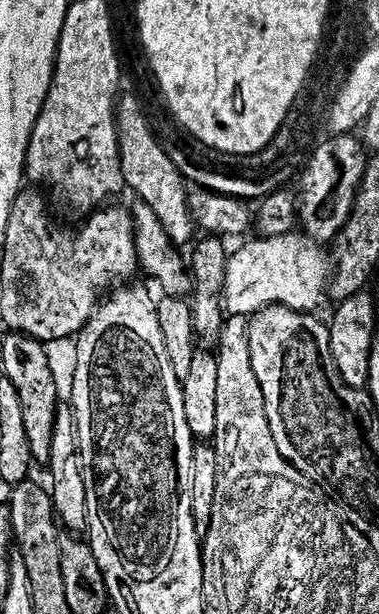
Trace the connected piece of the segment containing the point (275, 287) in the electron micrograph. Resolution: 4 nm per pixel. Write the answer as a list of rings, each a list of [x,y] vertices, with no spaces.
[[[297,232],[270,238],[253,236],[245,241],[249,240],[225,259],[224,309],[229,314],[246,316],[270,304],[302,312],[316,311],[321,297],[326,297],[331,277],[331,258],[326,247]]]

